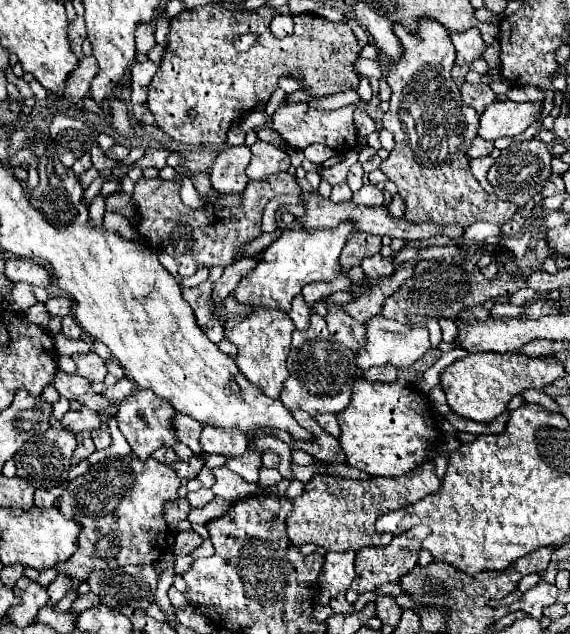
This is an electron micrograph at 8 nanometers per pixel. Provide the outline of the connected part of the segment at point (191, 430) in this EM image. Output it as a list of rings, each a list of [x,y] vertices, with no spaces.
[[[176,413],[172,425],[174,425],[174,429],[176,429],[178,439],[180,439],[186,447],[190,447],[194,453],[200,453],[200,431],[202,431],[202,425],[196,423],[196,419],[184,417],[184,415],[180,415],[180,413]]]

